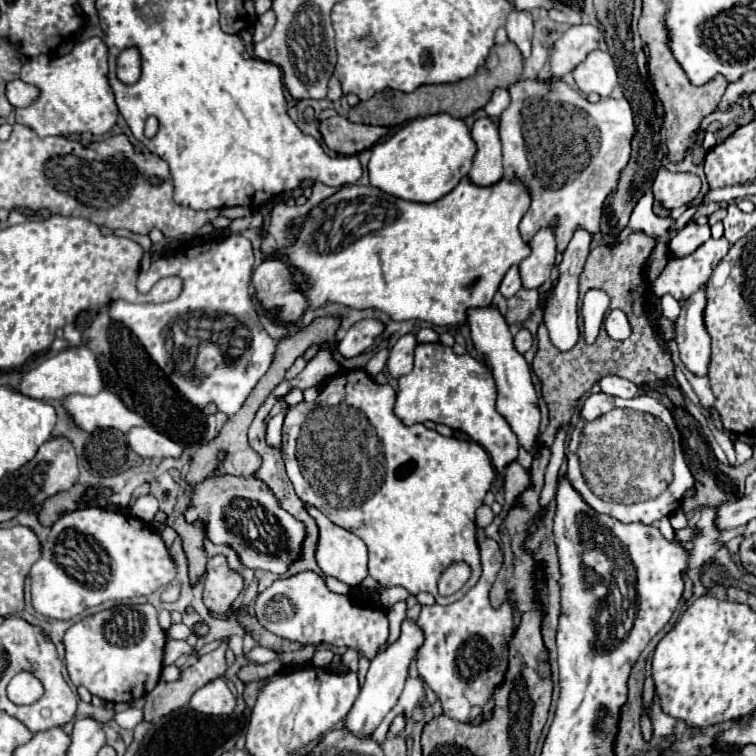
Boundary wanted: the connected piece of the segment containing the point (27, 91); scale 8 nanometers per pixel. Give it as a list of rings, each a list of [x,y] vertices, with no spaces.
[[[20,78],[8,82],[6,86],[6,96],[14,108],[30,106],[36,100],[36,94],[40,94],[40,90],[36,90],[36,86],[28,86],[26,82],[20,82]]]

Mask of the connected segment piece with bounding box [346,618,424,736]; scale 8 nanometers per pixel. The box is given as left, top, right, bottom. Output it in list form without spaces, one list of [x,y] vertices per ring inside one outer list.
[[[406,618],[402,622],[400,638],[370,662],[370,670],[366,674],[364,686],[360,688],[360,696],[356,698],[352,710],[346,716],[346,728],[352,734],[356,734],[356,736],[372,734],[376,730],[376,726],[382,722],[382,718],[396,706],[396,702],[404,690],[406,678],[408,678],[410,662],[416,658],[416,650],[420,650],[422,644],[424,644],[424,632],[420,630],[420,626],[416,626],[414,620]]]

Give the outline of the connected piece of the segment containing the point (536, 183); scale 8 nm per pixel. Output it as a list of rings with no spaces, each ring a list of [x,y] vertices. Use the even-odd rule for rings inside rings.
[[[538,78],[518,80],[508,86],[510,106],[500,116],[500,140],[504,154],[504,178],[520,178],[532,190],[532,204],[520,222],[520,232],[526,242],[544,226],[556,226],[558,252],[564,252],[572,234],[578,228],[596,234],[600,230],[600,216],[606,196],[616,188],[620,170],[630,158],[630,140],[636,132],[634,114],[626,98],[602,98],[600,102],[588,102],[578,90],[564,80],[548,82]]]

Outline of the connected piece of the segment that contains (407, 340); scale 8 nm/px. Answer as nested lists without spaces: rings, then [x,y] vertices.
[[[404,334],[394,344],[394,348],[390,350],[390,356],[388,356],[388,372],[390,372],[390,376],[398,378],[398,376],[404,376],[404,374],[408,374],[412,370],[416,344],[418,344],[416,334]]]

